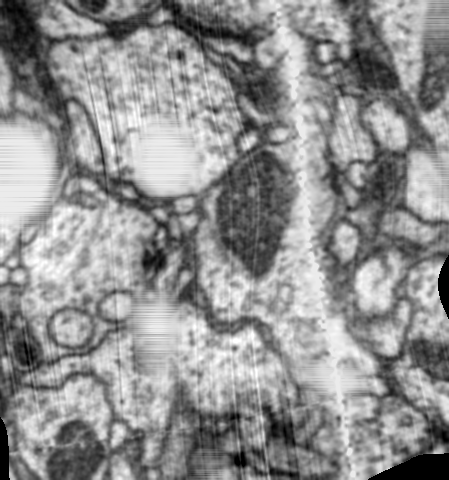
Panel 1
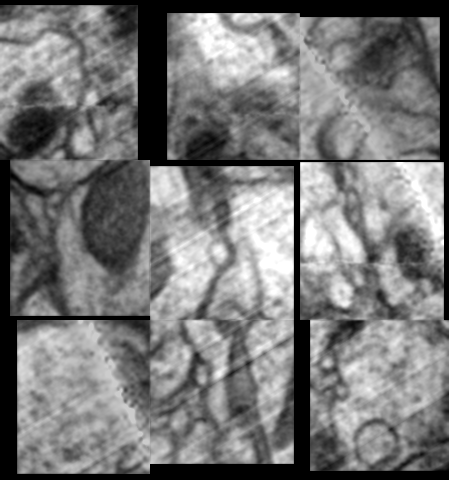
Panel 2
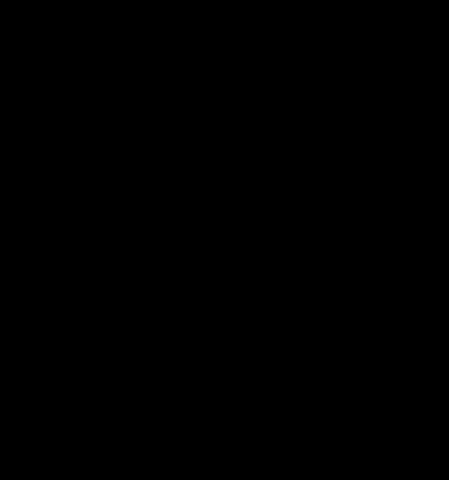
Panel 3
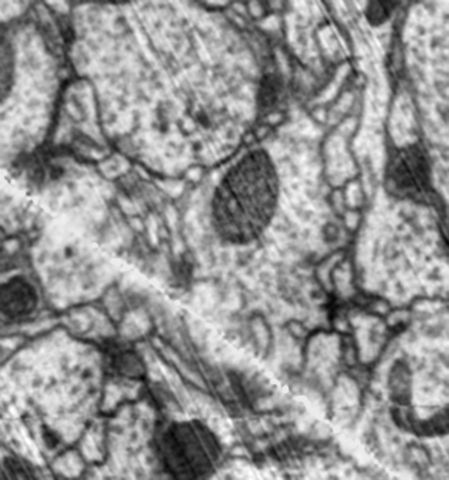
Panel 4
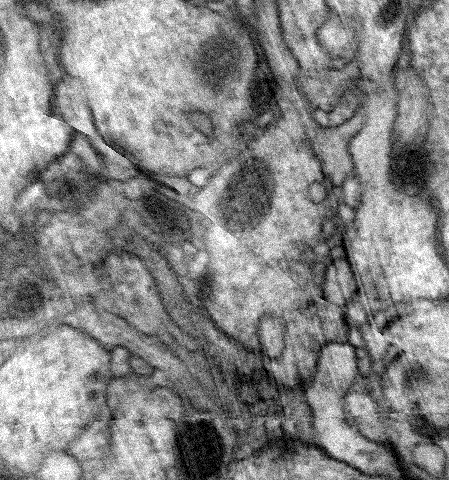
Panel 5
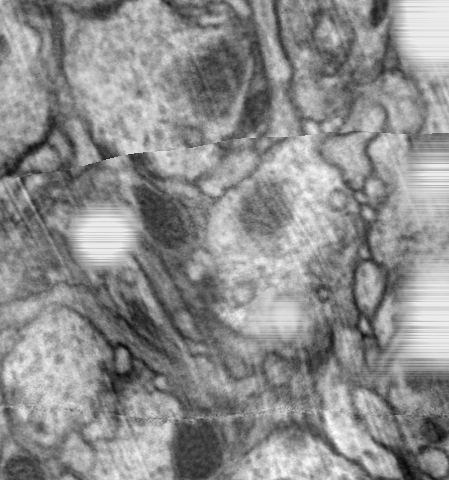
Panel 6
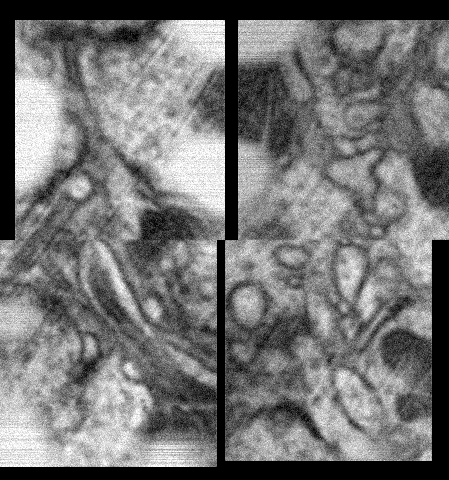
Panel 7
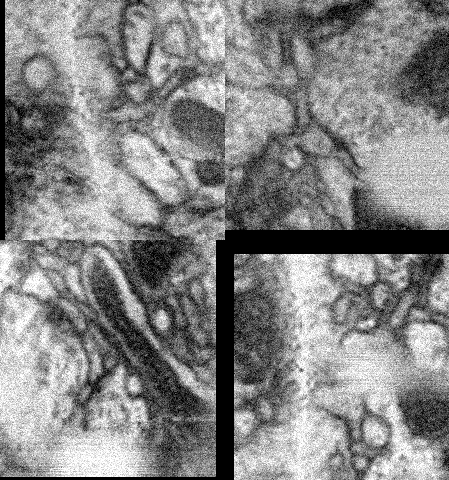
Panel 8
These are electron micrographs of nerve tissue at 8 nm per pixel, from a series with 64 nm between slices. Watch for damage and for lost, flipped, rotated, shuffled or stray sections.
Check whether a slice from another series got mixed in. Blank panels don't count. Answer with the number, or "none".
none

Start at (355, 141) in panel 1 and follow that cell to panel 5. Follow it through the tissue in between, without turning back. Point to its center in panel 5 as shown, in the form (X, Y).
(332, 145)

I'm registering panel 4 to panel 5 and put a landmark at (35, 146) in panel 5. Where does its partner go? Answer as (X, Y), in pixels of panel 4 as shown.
(21, 132)

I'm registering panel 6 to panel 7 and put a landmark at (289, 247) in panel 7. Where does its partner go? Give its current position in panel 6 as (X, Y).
(318, 257)

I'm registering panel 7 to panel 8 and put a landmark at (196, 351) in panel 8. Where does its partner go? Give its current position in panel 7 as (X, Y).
(194, 338)

